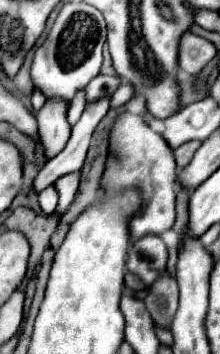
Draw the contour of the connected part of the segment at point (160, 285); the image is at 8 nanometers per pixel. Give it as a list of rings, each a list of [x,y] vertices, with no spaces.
[[[164,272],[156,284],[152,284],[150,294],[146,296],[146,308],[154,320],[156,326],[160,328],[168,328],[172,326],[172,318],[176,314],[178,308],[178,284],[174,278],[168,276],[168,272]]]

